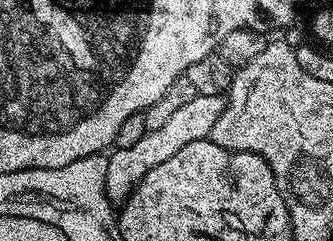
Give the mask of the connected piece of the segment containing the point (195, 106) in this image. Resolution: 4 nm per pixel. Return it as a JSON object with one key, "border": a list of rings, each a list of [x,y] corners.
{"border":[[[196,94],[193,101],[177,109],[160,129],[144,134],[136,145],[114,148],[108,154],[105,171],[106,195],[112,204],[121,205],[131,195],[133,188],[144,179],[149,169],[156,168],[157,165],[169,160],[190,142],[208,138],[217,123],[217,118],[224,111],[225,103],[226,98],[223,95]]]}

